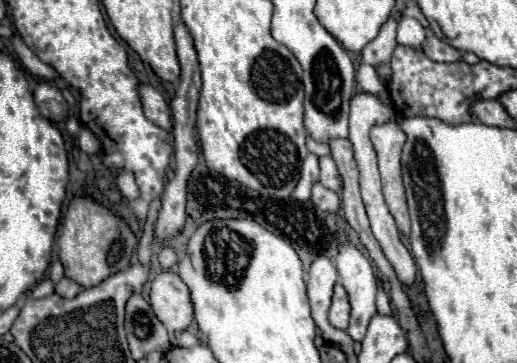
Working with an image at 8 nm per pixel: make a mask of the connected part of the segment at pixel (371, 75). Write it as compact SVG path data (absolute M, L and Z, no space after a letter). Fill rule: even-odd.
M360 64L358 74L356 74L356 80L358 80L358 84L362 86L362 90L364 90L364 92L370 92L370 94L378 94L378 92L382 92L382 90L386 88L386 86L380 82L374 66L370 66L370 64Z

